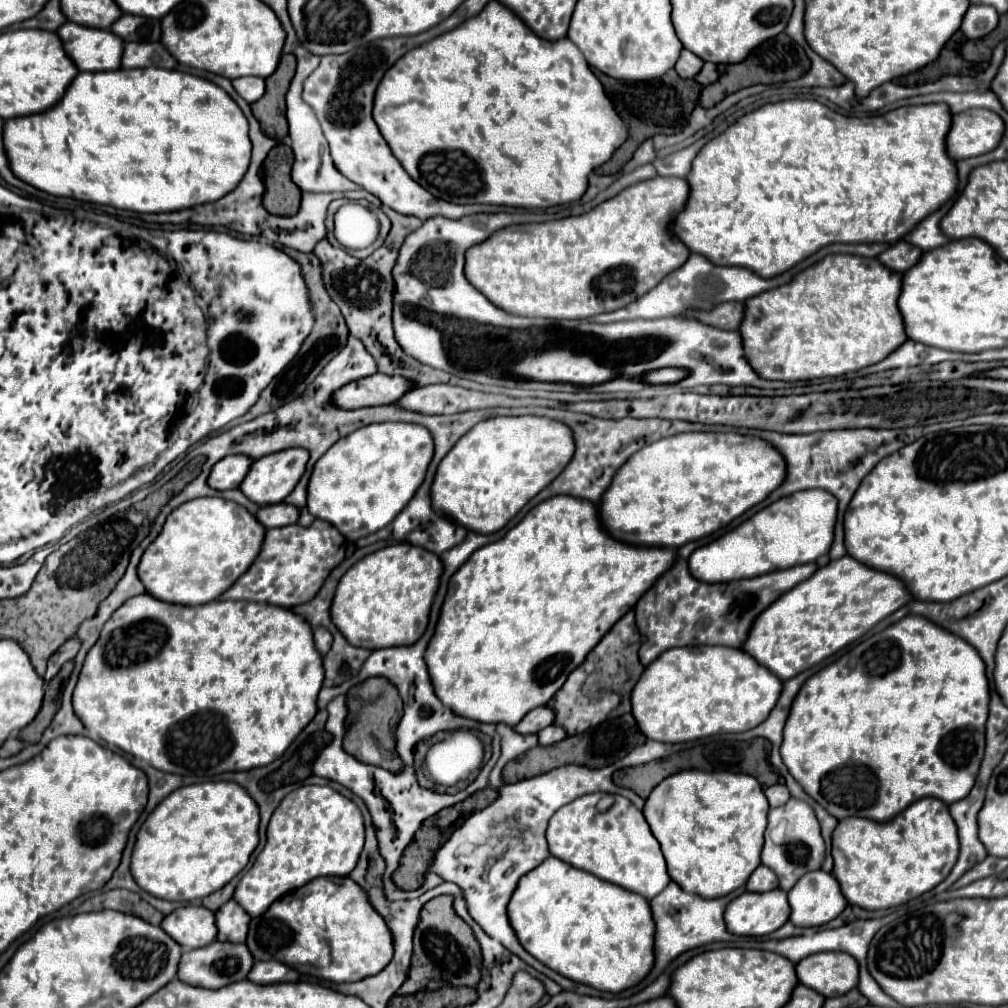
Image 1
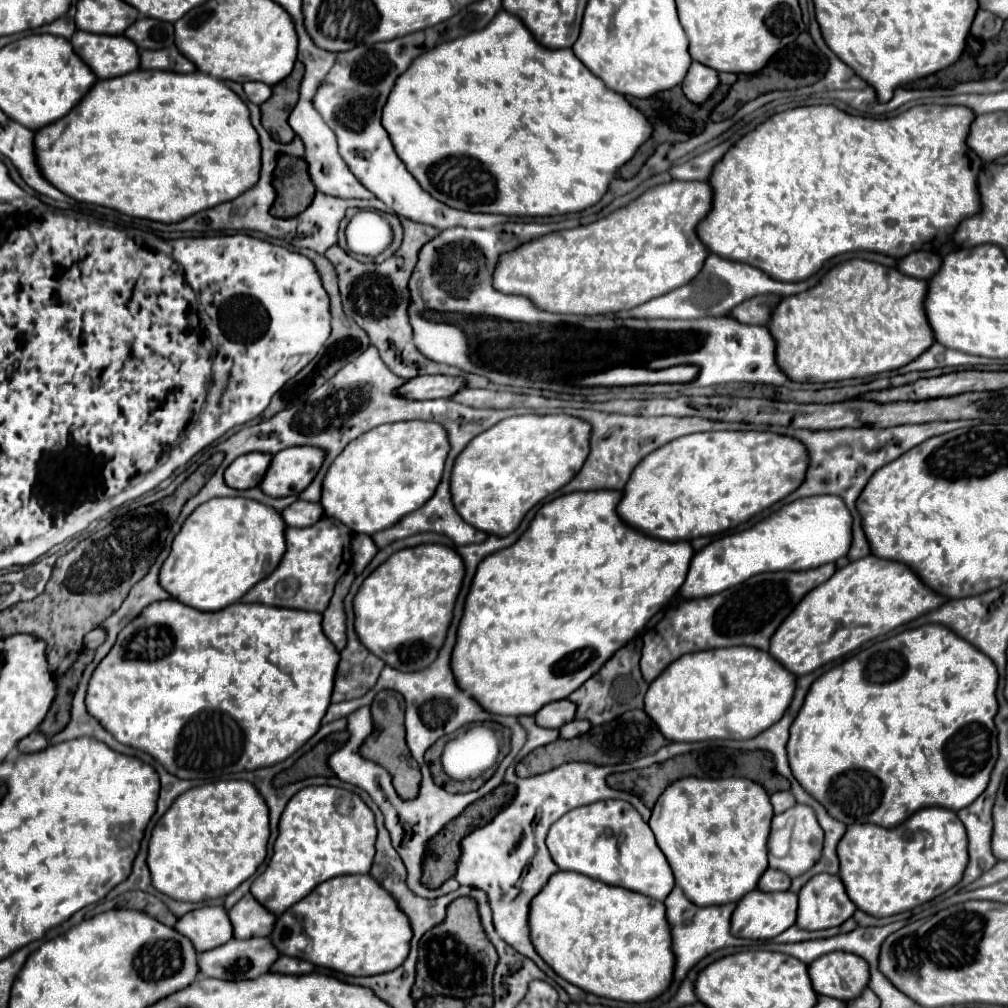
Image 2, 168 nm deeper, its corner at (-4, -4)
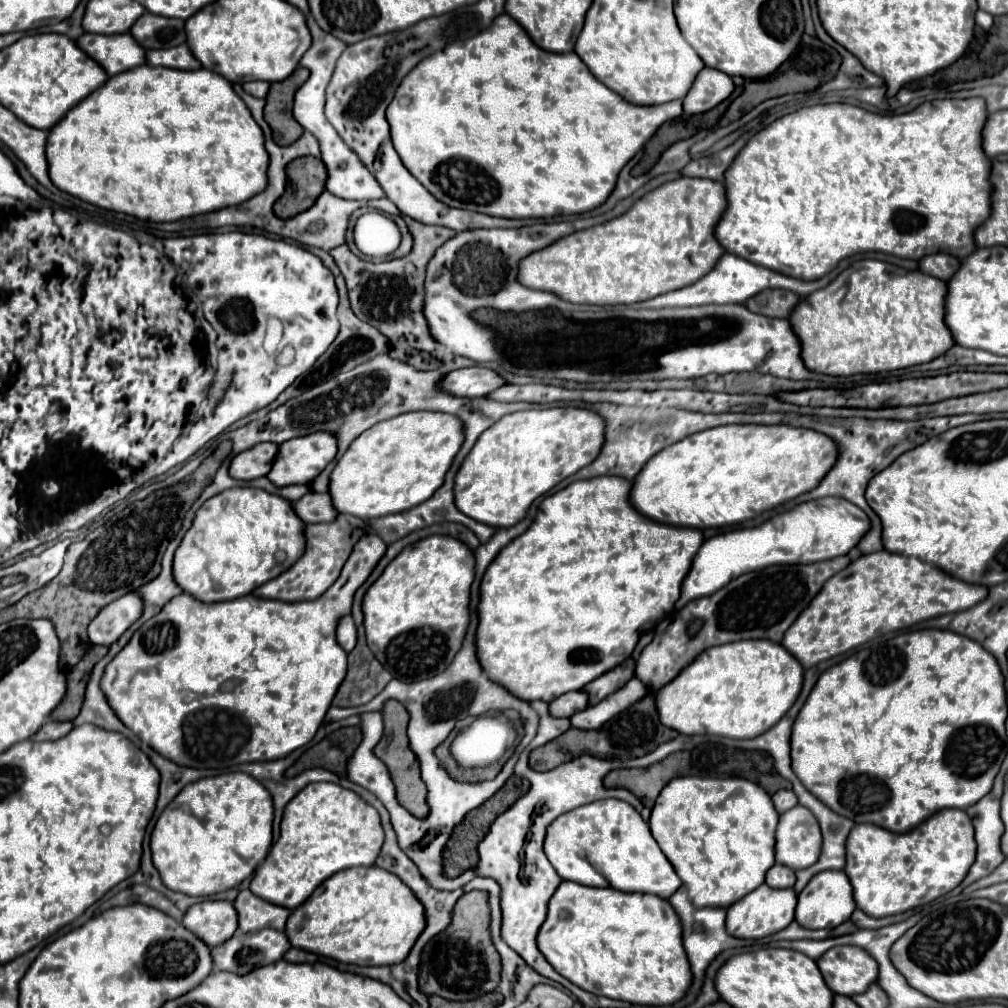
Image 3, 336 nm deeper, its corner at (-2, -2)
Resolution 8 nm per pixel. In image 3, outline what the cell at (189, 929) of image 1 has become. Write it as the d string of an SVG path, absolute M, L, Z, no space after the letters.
M206 900L188 908L182 920L184 928L198 936L206 946L214 948L234 936L238 926L238 916L232 902L226 900Z

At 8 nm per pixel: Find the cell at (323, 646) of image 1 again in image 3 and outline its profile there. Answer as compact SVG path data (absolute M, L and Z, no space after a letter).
M342 616L338 620L338 626L336 626L336 638L338 638L338 644L350 652L356 644L356 626L352 622L352 616Z

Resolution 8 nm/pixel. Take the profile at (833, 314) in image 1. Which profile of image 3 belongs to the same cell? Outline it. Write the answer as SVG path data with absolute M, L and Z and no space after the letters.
M858 260L840 272L826 288L802 298L788 320L800 342L802 362L808 370L828 376L890 372L930 362L954 344L954 340L950 340L950 332L946 332L946 324L942 324L944 292L946 282L922 274L920 270L904 270L880 260Z

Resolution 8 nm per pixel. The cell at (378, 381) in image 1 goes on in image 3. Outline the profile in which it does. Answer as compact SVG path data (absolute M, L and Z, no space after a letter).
M474 366L474 368L460 368L444 374L438 386L452 396L478 398L478 396L486 396L488 392L492 392L502 384L504 380L496 372Z

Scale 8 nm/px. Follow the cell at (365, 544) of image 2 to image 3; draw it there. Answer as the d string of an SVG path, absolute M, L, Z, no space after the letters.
M374 534L362 536L356 542L348 562L344 564L342 574L336 580L336 584L330 586L330 590L326 590L326 594L322 594L318 600L312 600L312 602L268 600L268 598L256 598L252 594L236 598L236 600L228 600L228 602L216 602L216 604L202 604L200 600L192 598L190 594L180 594L180 596L172 598L170 602L164 604L164 608L154 618L144 622L132 634L128 644L106 666L106 670L102 674L102 680L100 680L100 688L102 688L110 708L114 708L114 714L122 720L122 724L126 724L126 728L130 728L142 742L146 742L158 754L162 754L164 758L168 758L170 762L180 764L180 766L228 772L230 768L234 768L238 764L268 762L268 760L280 760L280 758L288 756L290 752L294 752L296 748L308 744L314 738L316 730L320 728L320 724L322 724L322 720L326 716L326 710L330 708L334 692L338 690L338 684L342 682L342 676L346 676L346 652L336 642L334 624L338 622L338 616L350 614L354 592L370 576L372 568L378 564L378 560L382 558L384 552L386 552L386 544L382 544L382 540L378 540L378 536L374 536Z

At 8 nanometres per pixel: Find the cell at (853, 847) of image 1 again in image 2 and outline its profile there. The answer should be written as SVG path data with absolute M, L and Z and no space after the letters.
M926 808L896 828L852 824L838 844L840 878L862 912L882 918L912 910L954 888L968 864L968 838L956 812Z

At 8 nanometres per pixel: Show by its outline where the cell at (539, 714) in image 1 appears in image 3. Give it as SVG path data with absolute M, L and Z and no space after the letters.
M578 690L578 692L562 694L554 702L550 702L548 710L550 710L550 716L554 716L554 718L570 718L576 712L584 710L586 706L588 706L588 696L586 696L586 692Z

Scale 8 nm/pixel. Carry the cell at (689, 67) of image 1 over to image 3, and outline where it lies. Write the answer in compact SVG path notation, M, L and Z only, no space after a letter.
M702 68L684 96L684 112L686 114L700 114L708 112L722 100L726 100L734 90L732 78L714 68Z

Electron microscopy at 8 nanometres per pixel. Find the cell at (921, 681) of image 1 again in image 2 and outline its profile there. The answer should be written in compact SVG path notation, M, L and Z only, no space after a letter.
M926 624L914 630L906 630L902 634L896 634L892 638L880 640L864 650L860 650L856 656L848 658L846 662L838 664L836 668L822 674L808 690L804 706L790 728L790 740L788 740L788 760L794 778L800 782L800 786L814 796L832 818L844 822L844 824L856 824L856 822L870 822L882 828L894 828L908 820L914 812L928 808L928 806L942 806L948 810L962 810L964 806L970 806L988 786L992 768L998 760L996 752L996 724L994 716L998 712L998 700L996 700L996 688L998 688L998 670L996 664L976 650L970 642L956 636L952 630L940 626L940 624Z

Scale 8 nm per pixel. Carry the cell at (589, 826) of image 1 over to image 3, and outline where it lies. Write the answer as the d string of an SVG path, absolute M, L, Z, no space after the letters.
M616 798L590 802L558 816L548 826L544 852L560 878L578 884L648 892L660 898L670 898L682 884L642 816L628 802Z

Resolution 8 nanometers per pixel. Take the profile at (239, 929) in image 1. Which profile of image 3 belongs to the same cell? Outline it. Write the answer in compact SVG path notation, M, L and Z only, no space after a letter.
M240 890L238 898L234 900L234 908L238 912L238 930L244 934L264 928L284 930L290 914L290 910L258 898L250 890Z

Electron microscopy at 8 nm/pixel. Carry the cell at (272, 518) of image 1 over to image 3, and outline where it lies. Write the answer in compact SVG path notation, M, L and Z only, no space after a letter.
M308 492L300 500L292 504L296 516L304 524L316 524L316 522L330 522L338 514L332 506L330 494L318 494L318 492Z

